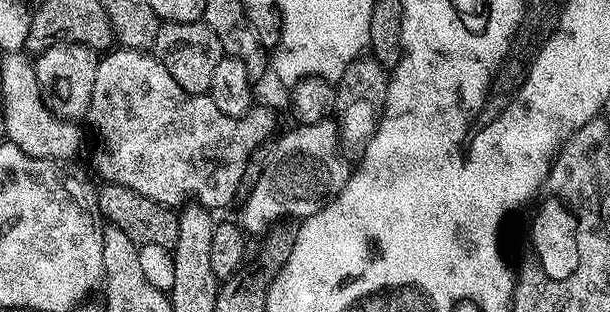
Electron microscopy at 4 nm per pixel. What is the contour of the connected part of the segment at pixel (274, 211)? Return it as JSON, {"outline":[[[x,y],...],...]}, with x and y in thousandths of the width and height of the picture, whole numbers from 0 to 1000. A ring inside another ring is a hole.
{"outline":[[[536,375],[511,401],[482,401],[477,410],[470,433],[454,436],[456,462],[443,513],[434,513],[426,580],[408,603],[410,631],[393,715],[411,756],[428,756],[439,721],[475,696],[469,689],[516,689],[548,628],[556,625],[574,577],[577,535],[567,526],[569,500],[557,490],[554,397],[546,378]]]}

